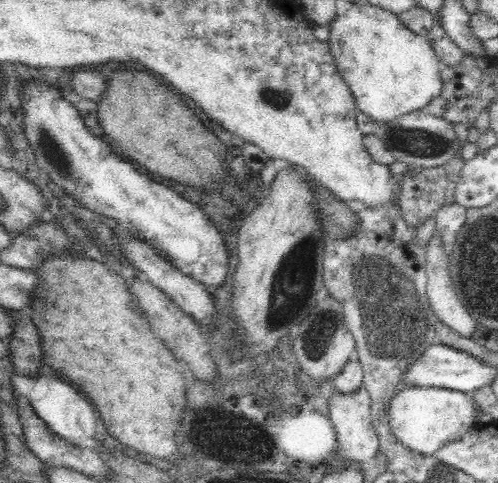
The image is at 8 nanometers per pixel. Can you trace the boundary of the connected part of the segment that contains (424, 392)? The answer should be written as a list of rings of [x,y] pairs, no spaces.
[[[404,384],[390,399],[387,416],[392,433],[404,447],[431,456],[446,444],[460,440],[476,426],[475,408],[471,395],[467,393],[449,388]]]

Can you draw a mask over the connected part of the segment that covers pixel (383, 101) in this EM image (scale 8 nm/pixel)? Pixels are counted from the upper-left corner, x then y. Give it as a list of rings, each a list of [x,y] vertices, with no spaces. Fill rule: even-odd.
[[[352,3],[348,11],[330,24],[327,43],[335,58],[338,73],[350,87],[358,111],[369,116],[375,124],[390,123],[401,116],[425,110],[426,106],[441,95],[441,60],[436,56],[429,39],[414,34],[402,25],[398,15],[369,3]]]

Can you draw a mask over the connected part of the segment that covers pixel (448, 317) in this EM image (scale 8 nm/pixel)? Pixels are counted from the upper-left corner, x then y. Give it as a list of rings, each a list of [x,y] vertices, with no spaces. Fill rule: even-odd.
[[[434,232],[426,242],[426,258],[424,260],[426,261],[427,297],[435,315],[454,332],[470,338],[476,332],[476,322],[470,318],[460,299],[455,294],[455,286],[449,273],[448,253],[446,253],[445,244],[443,244],[443,240],[441,240],[441,236],[437,232]]]

